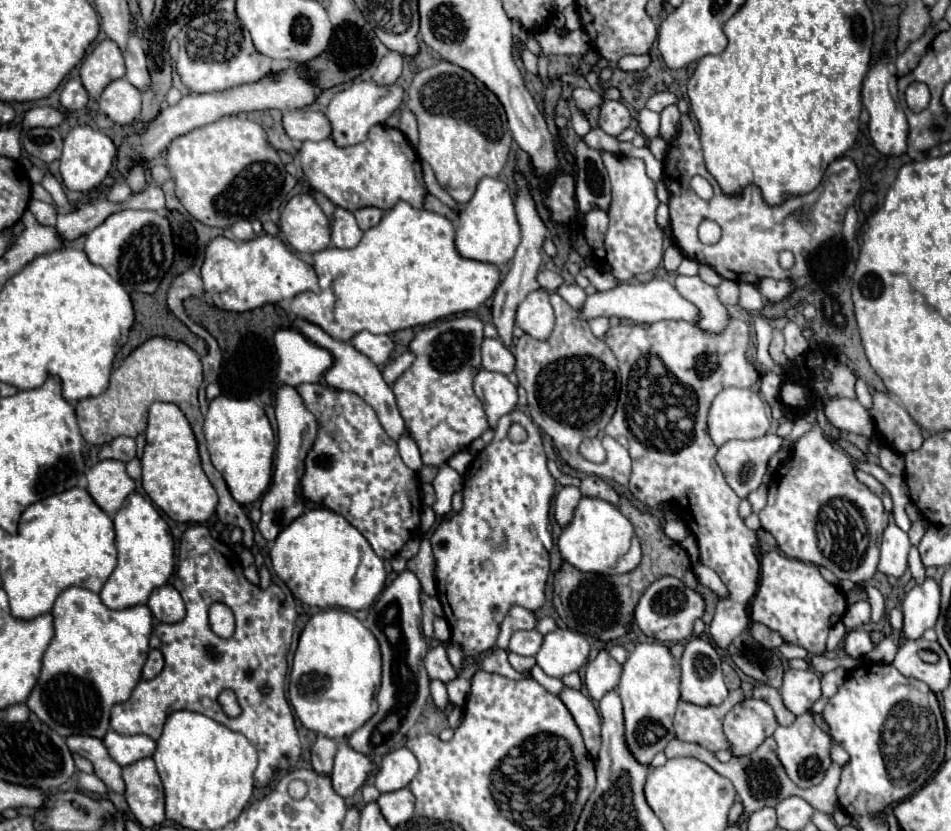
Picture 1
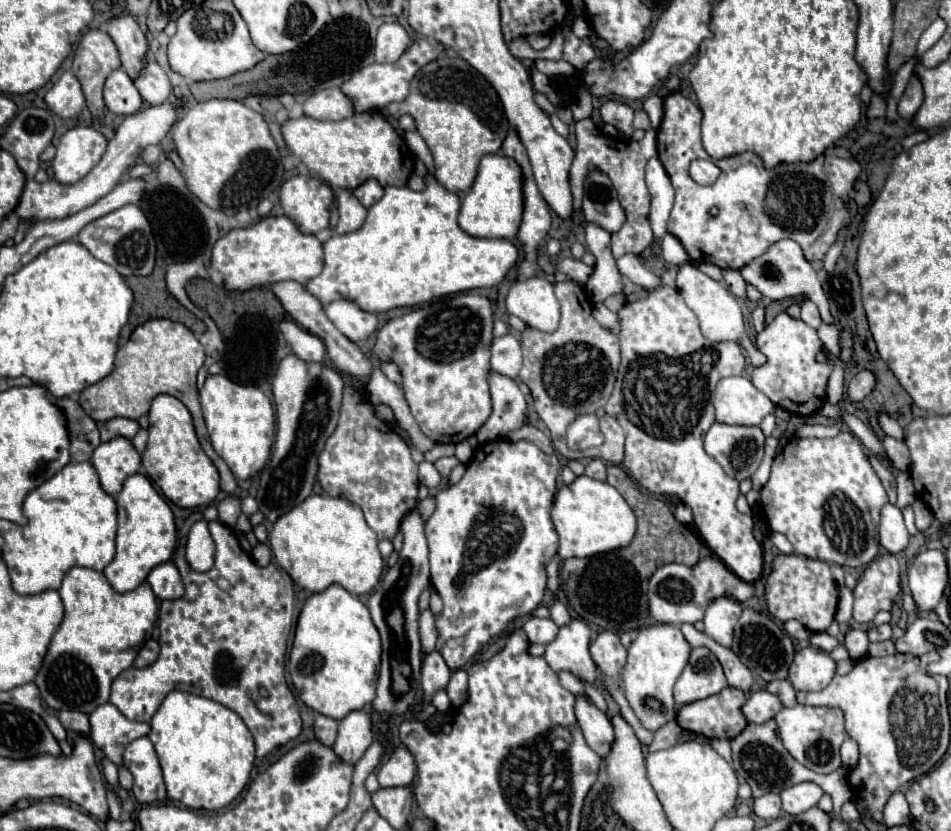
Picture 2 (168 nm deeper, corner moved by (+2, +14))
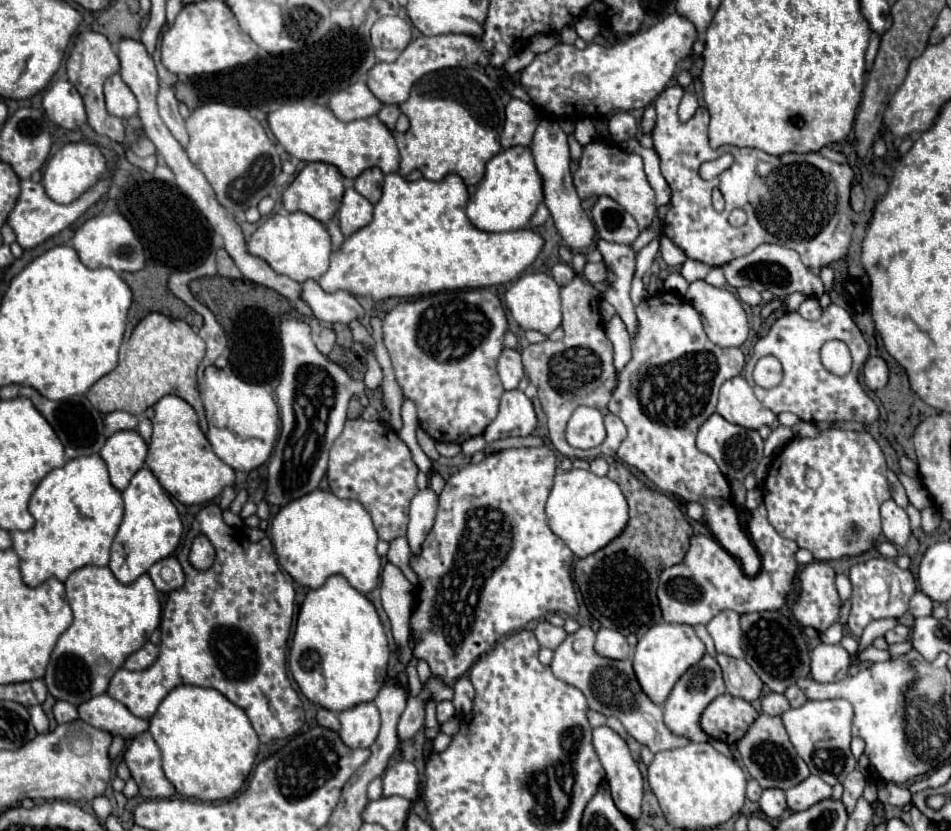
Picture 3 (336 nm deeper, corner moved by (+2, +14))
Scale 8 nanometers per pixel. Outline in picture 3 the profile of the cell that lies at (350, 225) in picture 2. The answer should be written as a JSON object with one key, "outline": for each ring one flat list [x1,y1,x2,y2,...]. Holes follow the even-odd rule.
{"outline":[[347,188,339,208,339,226,343,236,347,238,359,228,367,226,371,218,373,218,373,204,367,198,363,198,359,192,355,192,353,188]]}

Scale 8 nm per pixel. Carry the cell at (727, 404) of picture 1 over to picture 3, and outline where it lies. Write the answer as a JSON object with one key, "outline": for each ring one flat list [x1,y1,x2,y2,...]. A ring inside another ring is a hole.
{"outline":[[735,376,721,386,717,412,731,424,757,430,761,426,773,426,777,416,767,410,753,394,753,388,743,376]]}

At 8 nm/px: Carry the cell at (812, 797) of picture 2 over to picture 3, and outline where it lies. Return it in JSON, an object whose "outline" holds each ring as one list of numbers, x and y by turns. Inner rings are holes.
{"outline":[[809,776,799,786,793,786,785,792,787,806,795,812,807,810,809,806,831,798,831,786,827,786,819,776]]}

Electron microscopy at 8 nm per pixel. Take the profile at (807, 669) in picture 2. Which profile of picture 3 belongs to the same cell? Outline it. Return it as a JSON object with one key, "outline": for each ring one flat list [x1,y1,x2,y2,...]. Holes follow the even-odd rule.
{"outline":[[819,644,811,652,811,678,815,682,837,682,847,676,849,654,839,644]]}

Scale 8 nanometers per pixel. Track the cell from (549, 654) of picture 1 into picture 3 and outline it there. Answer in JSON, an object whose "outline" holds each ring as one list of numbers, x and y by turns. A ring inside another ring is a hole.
{"outline":[[581,626,577,632,569,634,555,650,553,650,553,660,551,660,551,670,553,674,579,688,585,698,589,708,605,714,605,716,617,716,621,720,621,724,625,726,625,730,641,744,647,744,651,748,651,752,661,752,661,750,671,750,671,748,679,748,689,744,689,738,683,736,675,736,671,734,671,730,667,730,665,722,663,722,663,710,661,706,653,704,643,690,639,688,633,668,631,668,631,660,609,660,603,658,595,652,593,648,595,644,595,632,589,626]]}

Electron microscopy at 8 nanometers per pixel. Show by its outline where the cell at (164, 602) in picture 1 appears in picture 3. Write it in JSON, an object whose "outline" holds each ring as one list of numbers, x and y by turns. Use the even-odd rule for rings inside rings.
{"outline":[[169,556,169,558,155,562,149,568,149,576,151,576,151,580,159,592,179,590,179,588,183,588,183,582,185,582,181,564,177,562,175,556]]}

